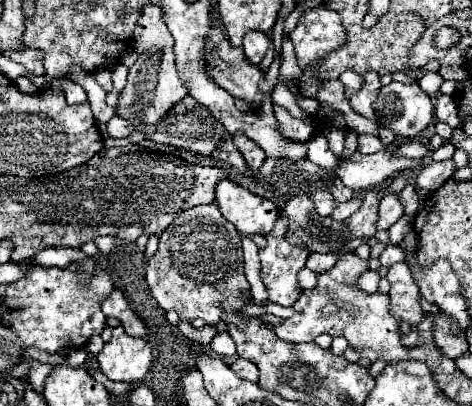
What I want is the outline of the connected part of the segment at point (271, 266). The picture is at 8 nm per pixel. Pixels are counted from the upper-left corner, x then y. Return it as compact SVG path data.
M280 215L276 219L276 225L274 229L266 235L266 247L260 249L260 263L262 263L262 281L266 285L266 291L268 291L268 299L276 305L282 305L282 307L292 307L298 299L298 295L302 293L300 285L298 285L298 271L304 269L306 265L306 259L310 255L310 249L306 249L306 245L296 245L296 243L290 243L286 239L286 231L290 227L290 221Z

